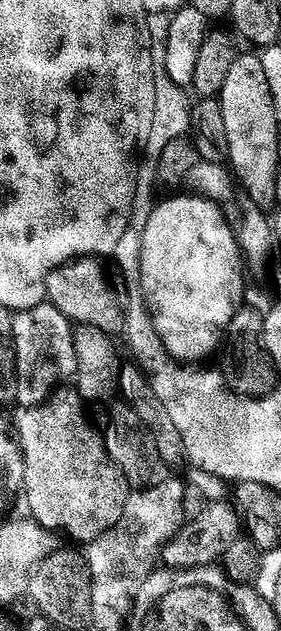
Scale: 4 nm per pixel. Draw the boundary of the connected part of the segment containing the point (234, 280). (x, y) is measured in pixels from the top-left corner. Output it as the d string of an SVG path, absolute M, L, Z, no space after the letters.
M182 193L162 202L160 199L154 205L151 216L147 216L139 271L142 272L145 306L166 352L178 363L197 364L193 362L207 357L216 346L218 349L222 345L231 316L242 305L247 274L243 269L241 250L237 246L237 235L227 224L220 205L209 198Z

